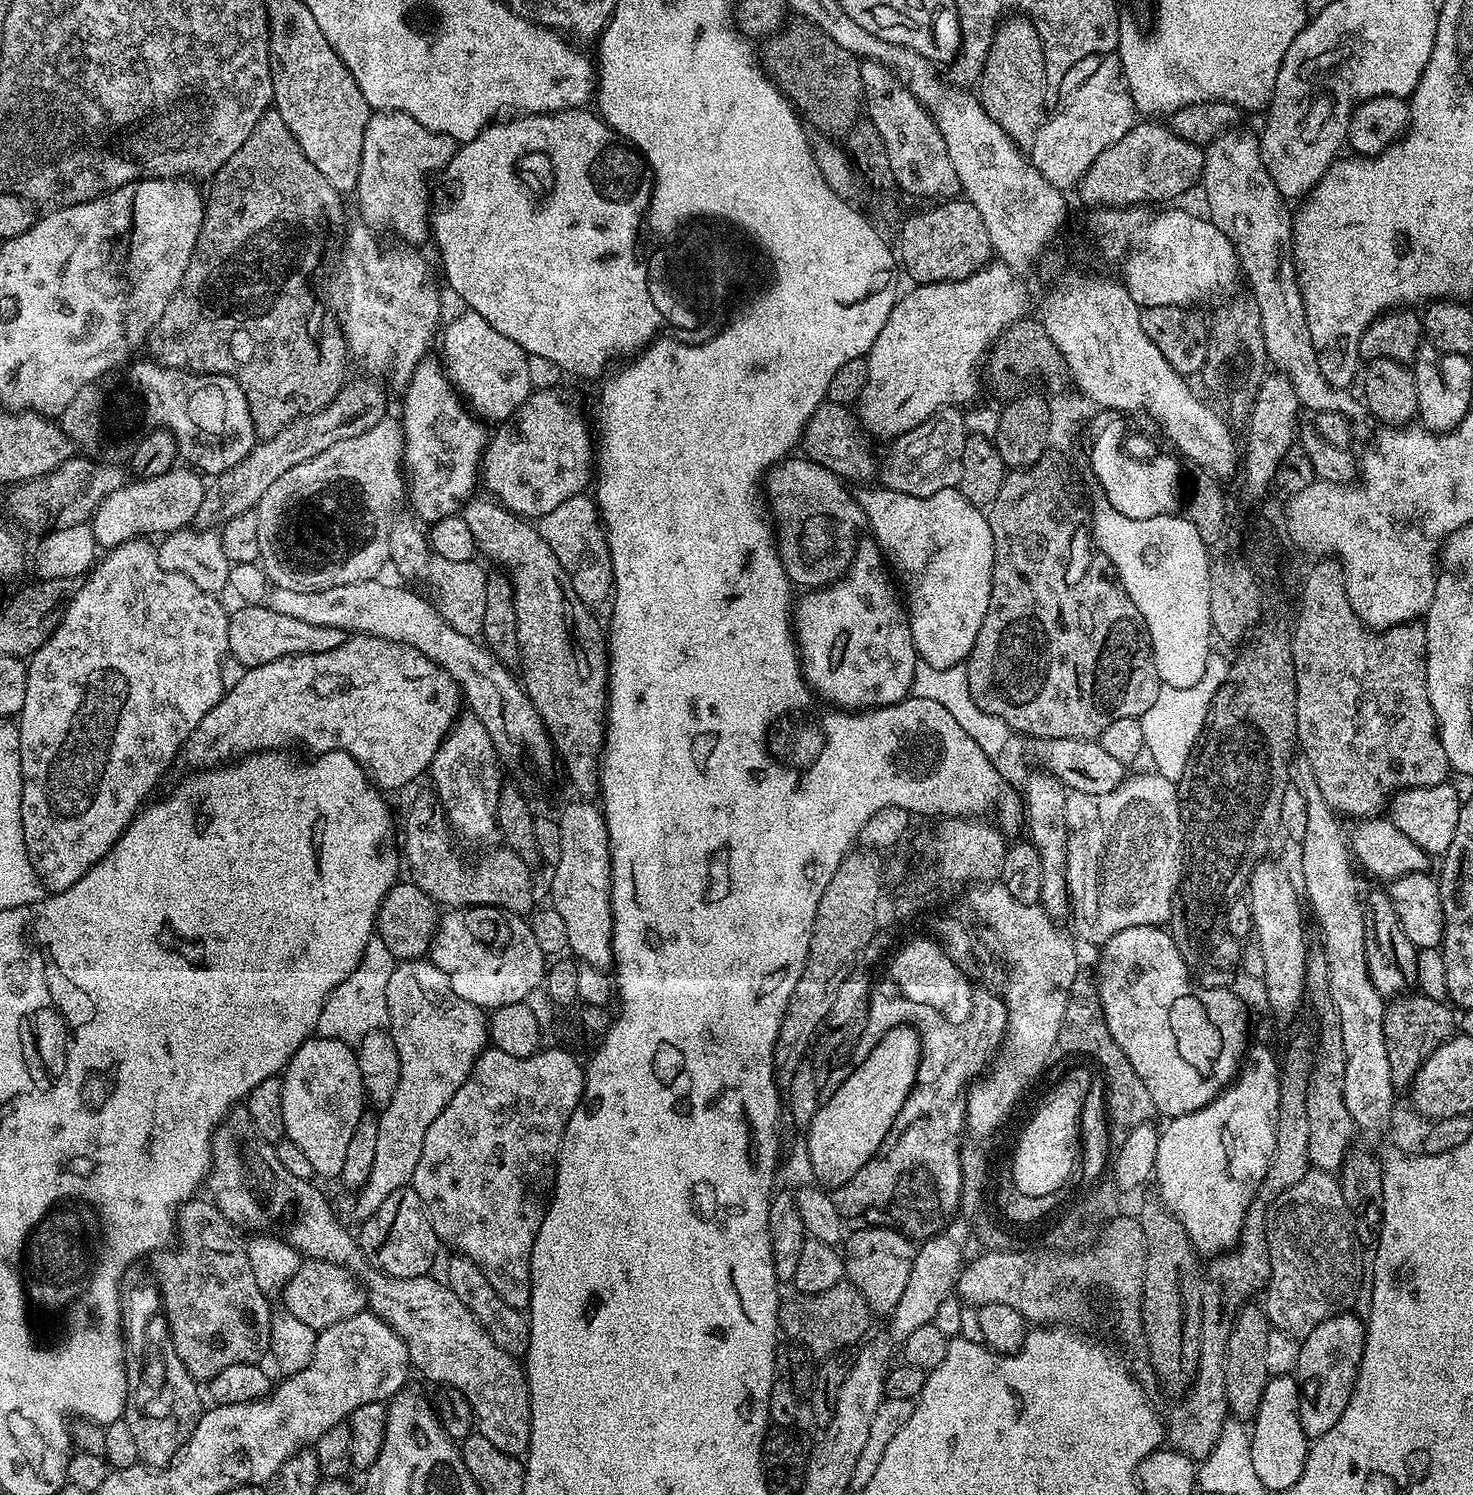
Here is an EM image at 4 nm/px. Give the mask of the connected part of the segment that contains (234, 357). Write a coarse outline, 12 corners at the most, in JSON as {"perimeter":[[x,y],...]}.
{"perimeter":[[275,110],[211,177],[148,334],[260,440],[326,407],[312,275],[345,227]]}

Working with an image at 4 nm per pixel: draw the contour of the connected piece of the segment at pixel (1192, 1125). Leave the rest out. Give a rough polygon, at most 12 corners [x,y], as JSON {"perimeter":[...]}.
{"perimeter":[[1221,1094],[1159,1129],[1154,1185],[1201,1257],[1240,1242],[1275,1119]]}

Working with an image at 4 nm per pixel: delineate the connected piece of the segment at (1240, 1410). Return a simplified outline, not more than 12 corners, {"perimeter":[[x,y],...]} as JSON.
{"perimeter":[[1259,1303],[1236,1312],[1225,1350],[1228,1411],[1262,1402],[1270,1325]]}

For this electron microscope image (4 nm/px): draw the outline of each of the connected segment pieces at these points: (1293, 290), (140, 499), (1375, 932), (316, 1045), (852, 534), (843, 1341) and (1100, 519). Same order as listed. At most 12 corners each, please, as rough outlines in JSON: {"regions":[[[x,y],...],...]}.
{"regions":[[[1257,133],[1204,148],[1207,219],[1252,283],[1264,355],[1301,409],[1355,418],[1318,366],[1293,213]],[[177,467],[132,480],[90,521],[111,550],[189,527],[205,479]],[[1385,891],[1367,893],[1368,973],[1385,998],[1416,988],[1417,949]],[[313,1035],[282,1073],[287,1139],[339,1177],[366,1111],[353,1045]],[[781,460],[766,477],[793,585],[826,588],[866,524],[841,477]],[[847,1278],[780,1305],[813,1357],[859,1345],[874,1313]],[[1102,494],[1092,539],[1148,628],[1161,685],[1210,655],[1209,545],[1187,515]]]}

